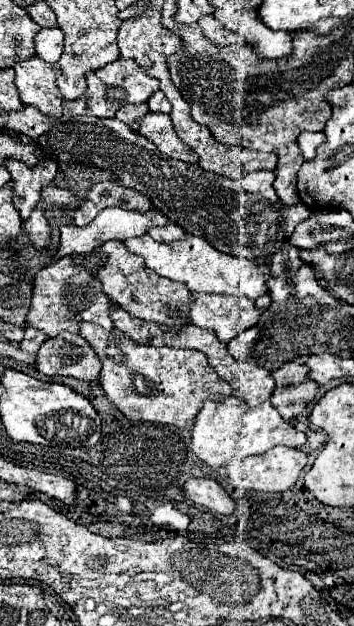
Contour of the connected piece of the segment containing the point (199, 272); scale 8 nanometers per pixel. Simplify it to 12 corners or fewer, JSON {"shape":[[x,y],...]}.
{"shape":[[189,236],[125,240],[131,254],[191,292],[267,294],[269,268]]}

